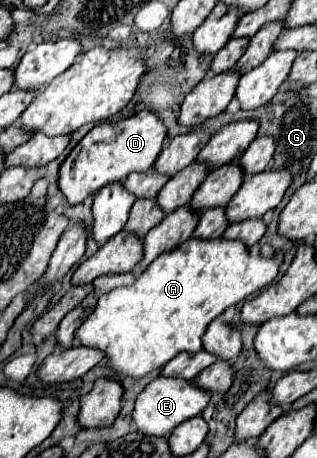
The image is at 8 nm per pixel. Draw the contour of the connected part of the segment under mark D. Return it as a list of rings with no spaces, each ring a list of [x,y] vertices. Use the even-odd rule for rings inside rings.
[[[140,111],[116,123],[100,123],[80,139],[80,143],[60,165],[58,187],[70,205],[78,205],[108,183],[122,181],[130,173],[148,171],[154,165],[158,153],[162,151],[164,139],[166,129],[158,115],[152,111]]]

